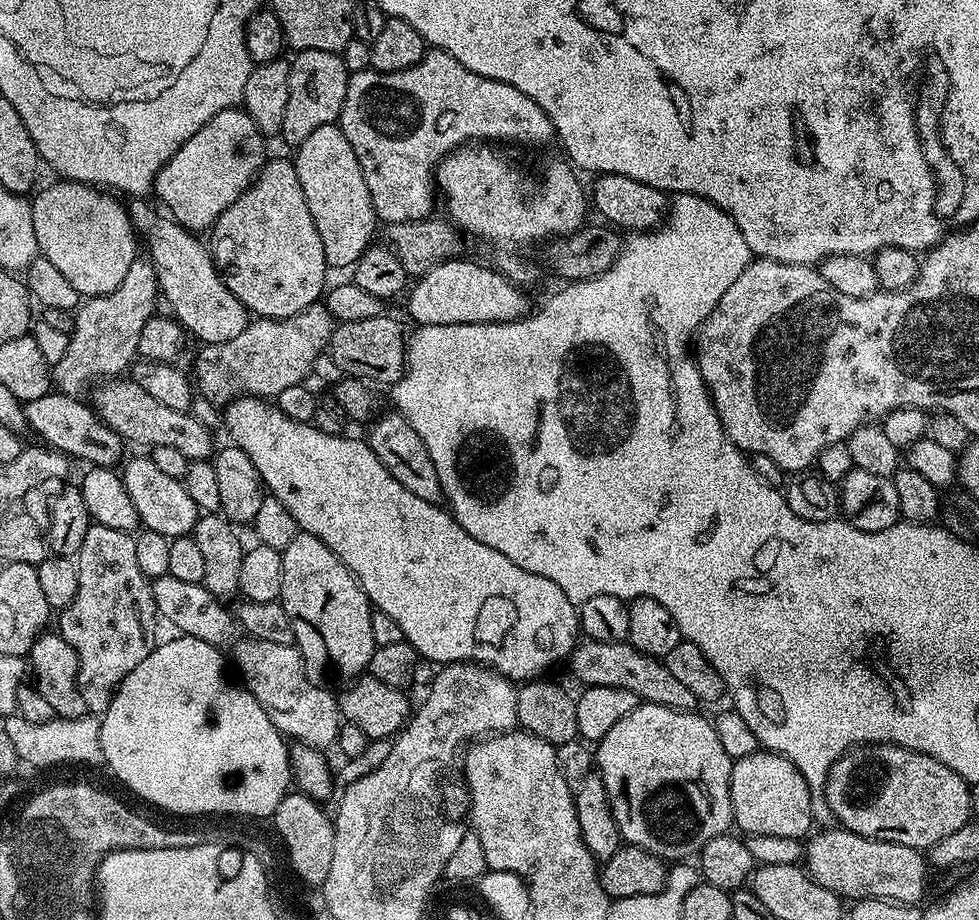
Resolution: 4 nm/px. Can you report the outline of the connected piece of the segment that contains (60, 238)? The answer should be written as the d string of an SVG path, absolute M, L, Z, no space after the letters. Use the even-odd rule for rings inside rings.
M65 179L59 183L52 184L49 188L41 187L30 200L39 255L45 256L69 280L70 286L80 292L81 297L110 294L110 290L114 290L114 286L126 278L126 270L130 270L130 266L138 259L136 236L132 233L133 217L115 200L115 195L99 187Z

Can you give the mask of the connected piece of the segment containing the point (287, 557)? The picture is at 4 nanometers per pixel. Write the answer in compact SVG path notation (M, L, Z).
M299 531L283 550L279 602L286 610L286 618L290 618L294 646L304 660L304 669L310 682L325 686L333 686L339 680L351 682L367 669L376 649L374 634L370 634L370 614L374 609L351 570L314 534Z

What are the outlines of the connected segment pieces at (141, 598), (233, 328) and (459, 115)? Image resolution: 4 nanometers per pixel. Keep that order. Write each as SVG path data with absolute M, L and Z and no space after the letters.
M92 524L86 530L86 539L82 542L74 559L78 570L78 594L74 594L74 602L59 613L60 628L58 634L70 646L74 646L74 654L78 654L78 690L86 702L88 712L102 714L112 701L112 694L117 686L150 654L158 643L156 637L156 620L158 613L152 597L152 586L149 577L142 574L142 566L138 566L138 553L134 550L135 535L122 530L110 530L110 526Z
M174 218L156 220L149 226L147 255L156 271L158 292L171 301L172 316L179 320L189 337L197 336L201 345L230 342L230 338L238 338L250 323L250 313L224 285L209 245L196 236L199 235L195 231L185 228Z
M439 50L425 51L424 57L406 70L351 73L338 123L342 134L346 134L346 142L354 146L358 166L362 166L362 178L366 178L366 186L372 195L377 221L385 225L427 220L433 215L436 165L455 148L469 142L509 140L512 144L548 144L554 140L552 119L544 113L542 106L538 106L538 102L534 102L534 98L506 82L466 70L458 58Z

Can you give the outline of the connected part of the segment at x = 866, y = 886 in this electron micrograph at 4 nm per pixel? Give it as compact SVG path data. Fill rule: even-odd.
M839 826L818 832L807 841L809 844L803 849L802 856L806 861L808 875L826 886L826 890L841 898L849 896L852 902L878 898L899 900L902 904L921 903L920 899L928 888L930 873L930 865L921 849L885 840L871 840Z

